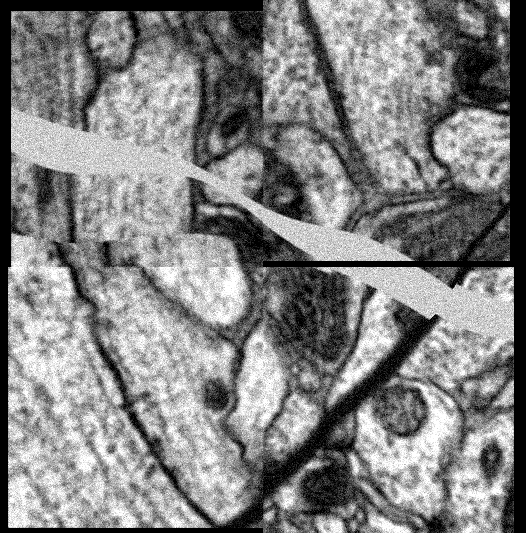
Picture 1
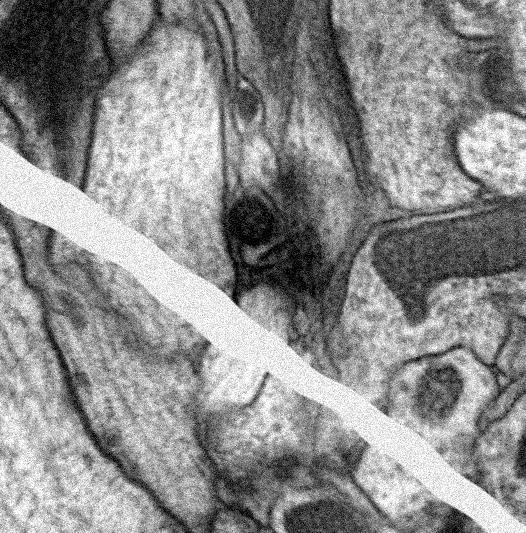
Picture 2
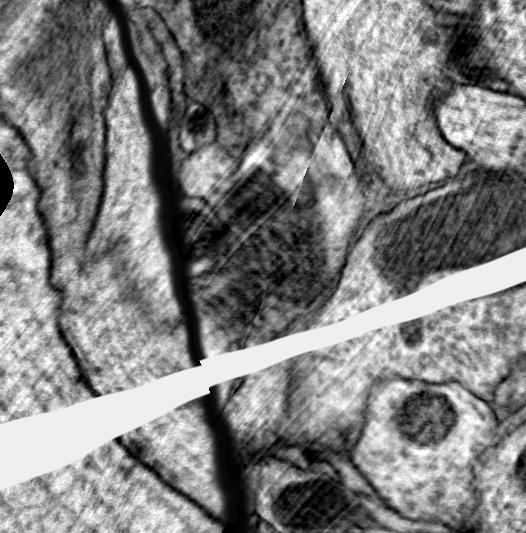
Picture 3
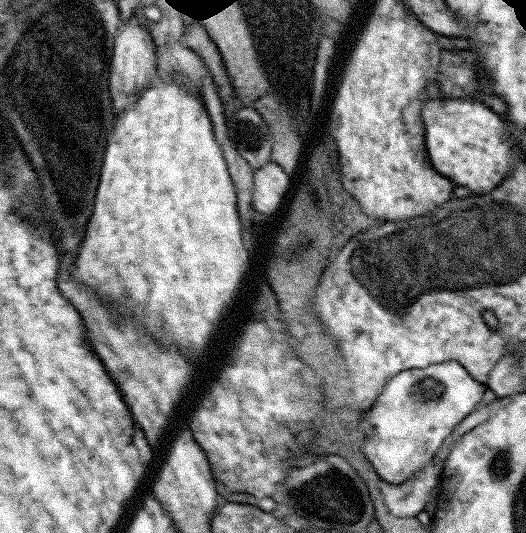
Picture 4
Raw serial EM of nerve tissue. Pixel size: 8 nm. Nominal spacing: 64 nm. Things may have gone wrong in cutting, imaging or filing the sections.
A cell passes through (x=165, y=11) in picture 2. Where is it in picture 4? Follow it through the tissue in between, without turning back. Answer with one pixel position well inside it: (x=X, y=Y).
(x=176, y=63)

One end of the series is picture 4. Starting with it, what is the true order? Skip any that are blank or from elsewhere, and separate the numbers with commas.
4, 2, 3, 1

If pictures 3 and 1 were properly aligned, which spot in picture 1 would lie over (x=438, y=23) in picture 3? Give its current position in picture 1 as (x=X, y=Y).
(x=445, y=44)

